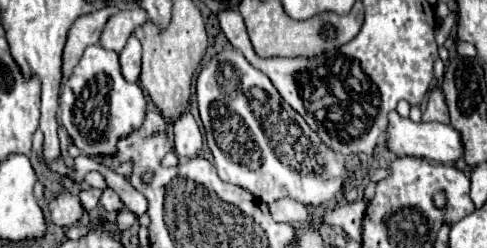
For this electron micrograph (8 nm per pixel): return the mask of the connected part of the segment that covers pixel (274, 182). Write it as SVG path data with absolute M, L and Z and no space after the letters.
M222 50L212 56L212 60L200 70L196 78L196 96L200 118L206 128L206 140L210 152L214 154L218 176L224 182L246 188L266 204L290 196L300 200L304 206L318 206L324 200L332 200L332 196L342 190L342 184L348 178L344 164L334 160L334 152L330 152L330 148L326 148L318 136L310 132L306 120L302 120L302 116L280 98L270 78L256 70L242 52Z

